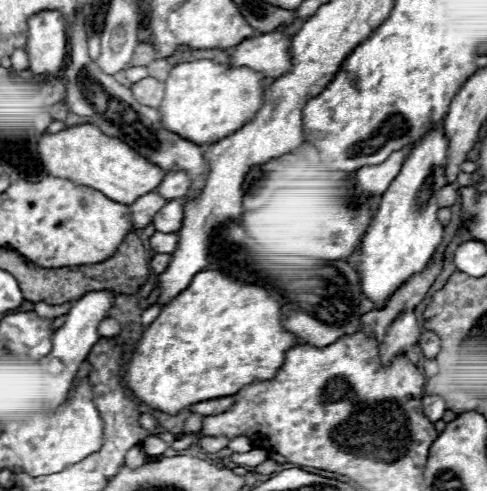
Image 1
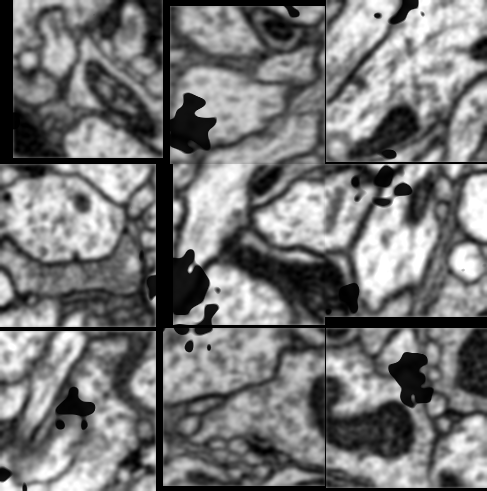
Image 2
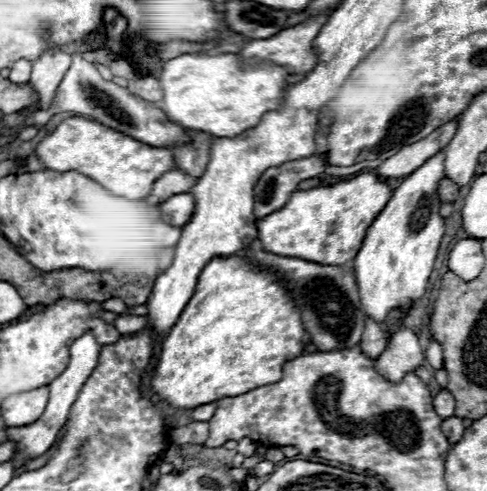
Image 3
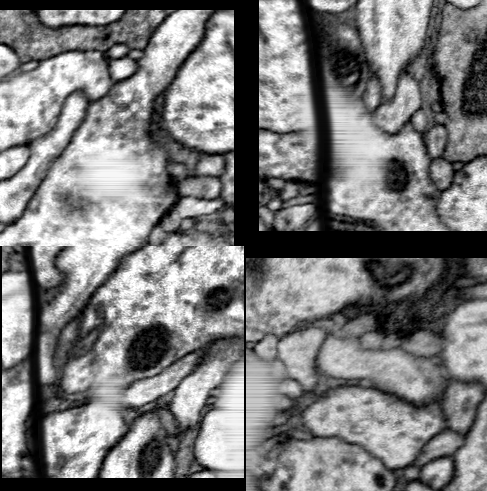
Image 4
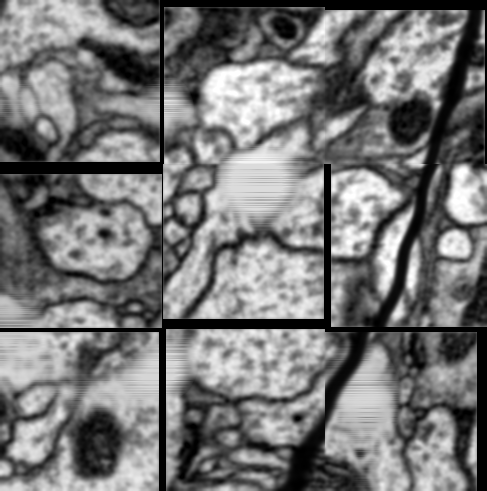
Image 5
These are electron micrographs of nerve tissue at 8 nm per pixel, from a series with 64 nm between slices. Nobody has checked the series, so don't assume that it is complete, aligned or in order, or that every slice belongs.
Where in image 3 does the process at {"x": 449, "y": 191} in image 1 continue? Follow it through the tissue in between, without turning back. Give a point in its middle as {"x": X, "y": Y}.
{"x": 446, "y": 188}

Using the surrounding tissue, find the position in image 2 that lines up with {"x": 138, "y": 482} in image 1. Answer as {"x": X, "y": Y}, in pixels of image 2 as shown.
{"x": 126, "y": 490}

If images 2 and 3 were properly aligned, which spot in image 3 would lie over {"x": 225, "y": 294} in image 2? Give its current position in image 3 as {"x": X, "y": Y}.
{"x": 218, "y": 300}

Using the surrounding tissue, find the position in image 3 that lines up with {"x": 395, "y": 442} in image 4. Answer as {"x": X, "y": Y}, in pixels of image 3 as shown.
{"x": 134, "y": 175}

